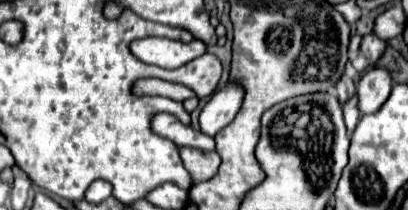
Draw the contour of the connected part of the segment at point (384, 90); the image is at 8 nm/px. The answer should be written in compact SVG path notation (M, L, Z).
M384 68L368 70L358 82L358 110L362 116L374 114L388 100L392 90L392 78Z

